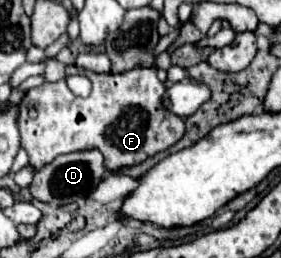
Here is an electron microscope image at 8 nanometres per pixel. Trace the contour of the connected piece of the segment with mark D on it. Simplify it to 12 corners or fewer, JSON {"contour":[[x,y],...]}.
{"contour":[[97,150],[57,156],[29,190],[65,206],[105,176]]}

